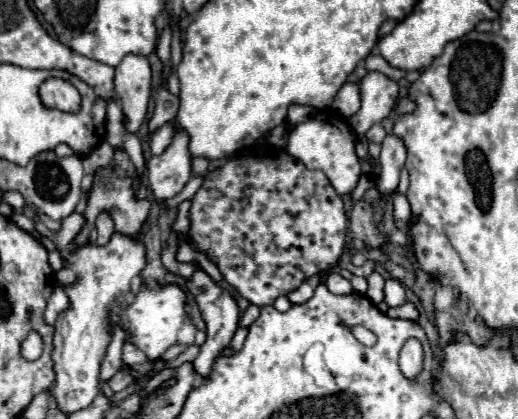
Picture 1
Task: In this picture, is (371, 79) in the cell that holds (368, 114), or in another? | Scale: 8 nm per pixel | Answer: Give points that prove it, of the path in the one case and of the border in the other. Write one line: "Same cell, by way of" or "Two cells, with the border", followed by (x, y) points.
Same cell, by way of (369, 97)

